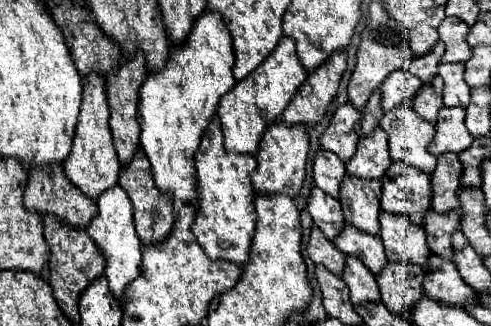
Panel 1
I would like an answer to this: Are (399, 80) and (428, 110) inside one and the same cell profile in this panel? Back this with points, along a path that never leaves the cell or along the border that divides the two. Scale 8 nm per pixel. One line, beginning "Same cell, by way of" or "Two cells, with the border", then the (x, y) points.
Two cells, with the border (412, 104), (416, 98), (416, 95), (419, 94), (419, 90), (423, 88), (423, 84)

